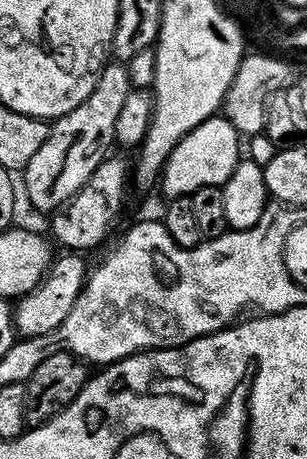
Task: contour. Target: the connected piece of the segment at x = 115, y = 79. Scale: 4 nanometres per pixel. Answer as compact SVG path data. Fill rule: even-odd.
M110 61L99 73L95 89L71 113L52 120L47 141L35 152L35 157L27 161L23 172L25 195L37 211L56 212L83 189L91 173L110 154L115 143L115 120L127 102L127 93L134 90L129 79L129 68L124 62Z

